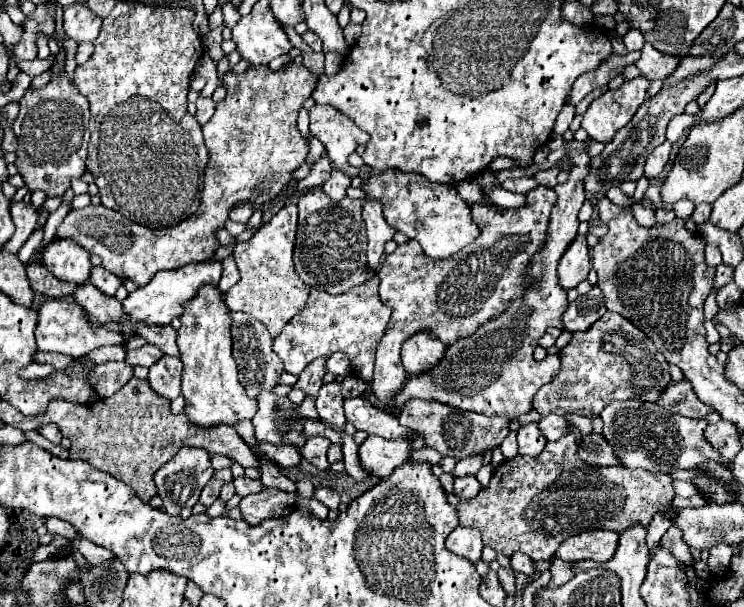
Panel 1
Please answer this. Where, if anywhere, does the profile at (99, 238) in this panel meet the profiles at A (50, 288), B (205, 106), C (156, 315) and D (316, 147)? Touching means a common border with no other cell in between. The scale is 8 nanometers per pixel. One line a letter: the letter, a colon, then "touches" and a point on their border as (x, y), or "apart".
A: apart
B: touches (211, 116)
C: touches (172, 269)
D: touches (307, 152)

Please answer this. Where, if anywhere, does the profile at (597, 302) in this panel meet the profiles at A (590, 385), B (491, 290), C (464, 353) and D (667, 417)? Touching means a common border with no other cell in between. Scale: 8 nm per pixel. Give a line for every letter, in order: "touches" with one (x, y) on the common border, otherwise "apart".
A: touches (590, 325)
B: apart
C: touches (562, 315)
D: apart

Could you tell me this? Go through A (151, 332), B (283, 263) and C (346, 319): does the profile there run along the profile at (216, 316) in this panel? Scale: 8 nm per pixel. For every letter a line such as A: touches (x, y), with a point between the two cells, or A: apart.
A: touches (177, 345)
B: touches (225, 302)
C: apart

